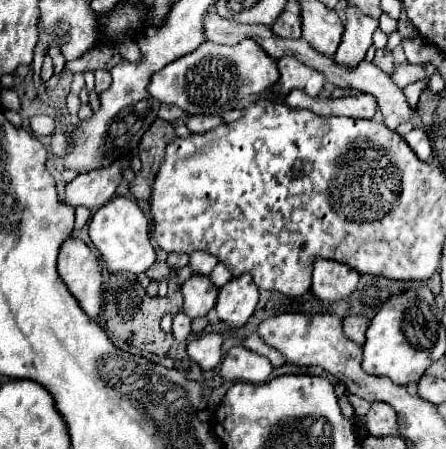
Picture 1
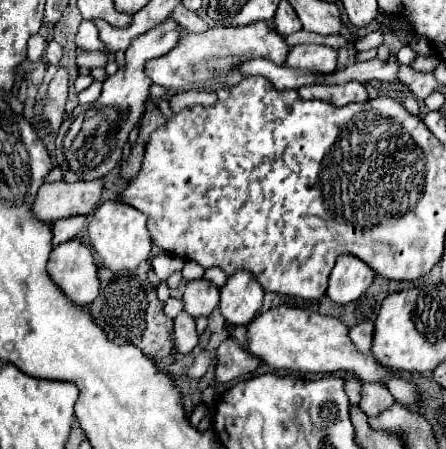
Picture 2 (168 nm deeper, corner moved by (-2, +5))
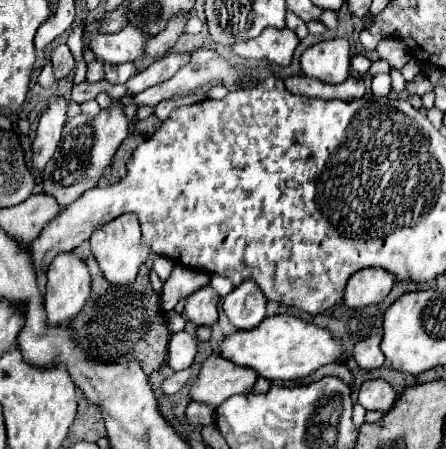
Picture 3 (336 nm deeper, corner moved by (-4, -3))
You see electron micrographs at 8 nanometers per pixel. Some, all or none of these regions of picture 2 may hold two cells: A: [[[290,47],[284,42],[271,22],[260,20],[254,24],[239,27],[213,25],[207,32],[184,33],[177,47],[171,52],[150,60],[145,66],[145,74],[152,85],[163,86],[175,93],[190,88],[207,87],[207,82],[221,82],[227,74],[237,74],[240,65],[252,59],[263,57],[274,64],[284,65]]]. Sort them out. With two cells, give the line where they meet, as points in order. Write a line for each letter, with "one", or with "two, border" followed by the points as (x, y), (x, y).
A: one

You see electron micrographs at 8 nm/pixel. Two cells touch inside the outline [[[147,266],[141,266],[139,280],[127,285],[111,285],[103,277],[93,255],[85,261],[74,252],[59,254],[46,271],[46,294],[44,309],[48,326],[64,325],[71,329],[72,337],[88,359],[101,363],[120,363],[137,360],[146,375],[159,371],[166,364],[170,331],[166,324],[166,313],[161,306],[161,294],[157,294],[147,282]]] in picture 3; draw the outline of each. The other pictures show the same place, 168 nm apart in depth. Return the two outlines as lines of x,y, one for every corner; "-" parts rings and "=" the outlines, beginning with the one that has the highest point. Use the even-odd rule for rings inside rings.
74,252
59,254
51,262
46,273
46,294
44,294
44,309
48,326
67,326
73,316
76,316
90,297
92,278
85,261
78,258
=
93,255
85,260
92,278
90,297
67,327
72,337
88,359
101,363
120,363
137,360
146,375
159,371
166,364
170,331
166,313
161,306
161,294
157,294
147,282
149,268
141,266
139,280
127,285
111,285
103,277

